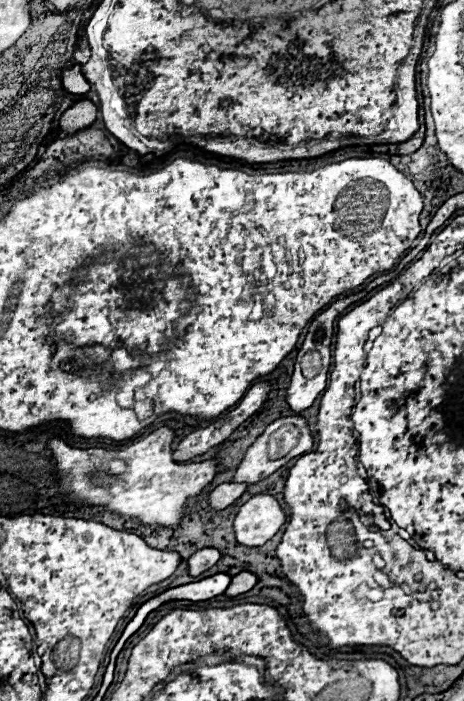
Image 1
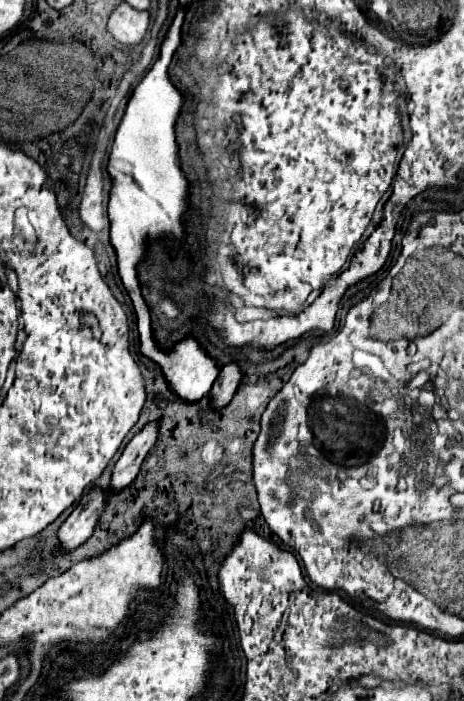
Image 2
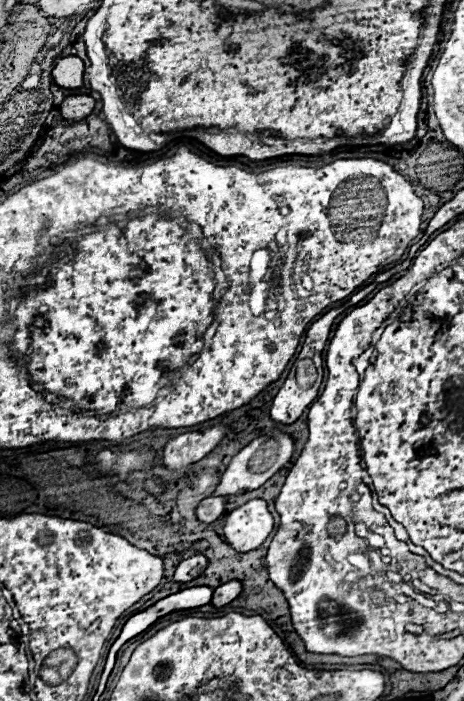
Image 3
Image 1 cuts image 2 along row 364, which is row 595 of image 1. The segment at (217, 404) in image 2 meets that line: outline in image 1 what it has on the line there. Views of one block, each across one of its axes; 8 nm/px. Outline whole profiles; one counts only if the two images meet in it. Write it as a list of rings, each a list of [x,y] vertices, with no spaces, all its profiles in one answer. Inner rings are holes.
[[[240,572],[238,576],[232,578],[232,582],[230,582],[230,586],[228,586],[228,590],[226,590],[224,594],[230,596],[230,598],[234,598],[234,596],[238,596],[238,594],[244,594],[244,592],[252,590],[256,582],[258,582],[258,578],[256,578],[254,574],[250,574],[250,572]]]

